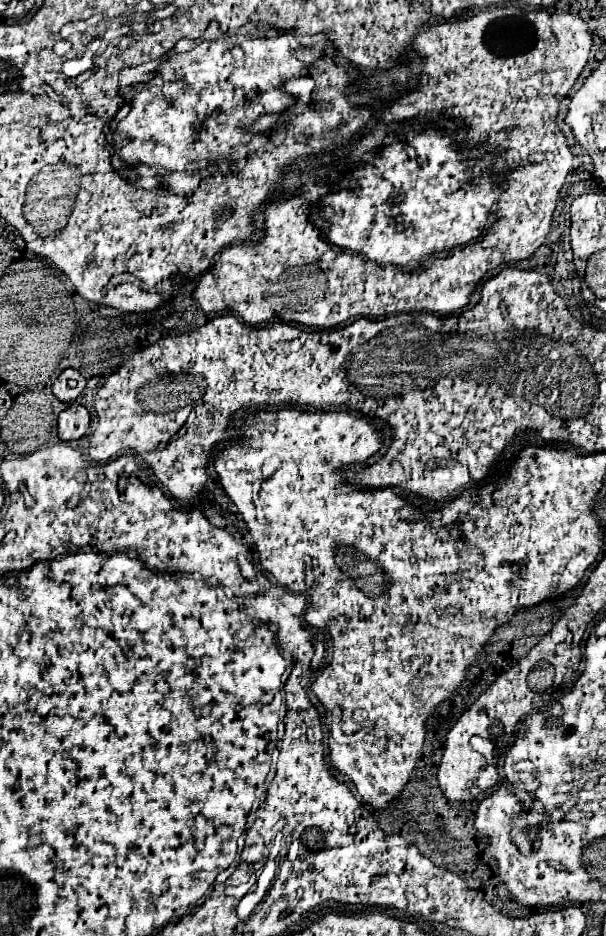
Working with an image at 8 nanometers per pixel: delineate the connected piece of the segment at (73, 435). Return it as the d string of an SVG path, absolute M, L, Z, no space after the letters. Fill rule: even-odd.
M73 404L67 410L59 414L59 438L69 442L69 440L79 440L87 428L89 428L89 412L85 406Z

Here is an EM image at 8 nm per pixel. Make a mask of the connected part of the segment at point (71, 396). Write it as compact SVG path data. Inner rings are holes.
M73 368L63 370L63 372L59 374L59 378L57 378L57 380L53 382L53 386L51 386L53 394L55 394L61 402L71 402L71 400L75 400L75 398L83 392L83 388L85 388L85 378L83 378L77 370L73 370Z

